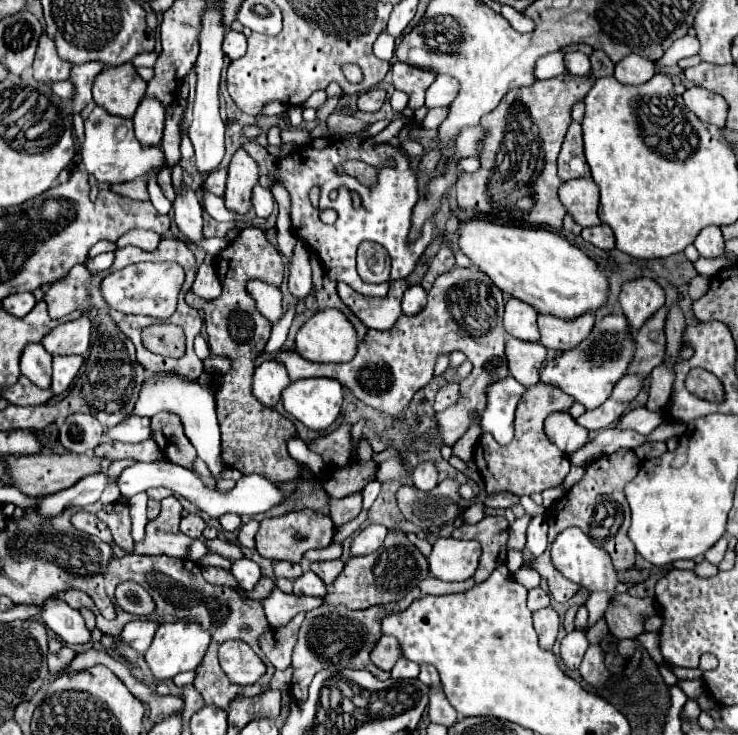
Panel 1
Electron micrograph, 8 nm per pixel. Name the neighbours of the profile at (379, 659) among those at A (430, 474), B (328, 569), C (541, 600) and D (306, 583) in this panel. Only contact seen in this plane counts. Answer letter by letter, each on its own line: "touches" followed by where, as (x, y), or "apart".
A: apart
B: apart
C: apart
D: apart

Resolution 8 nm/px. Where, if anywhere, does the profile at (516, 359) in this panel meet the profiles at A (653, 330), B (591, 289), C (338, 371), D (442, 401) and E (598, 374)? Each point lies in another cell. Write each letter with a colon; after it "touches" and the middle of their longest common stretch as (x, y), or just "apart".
A: apart
B: apart
C: touches (506, 356)
D: apart
E: touches (539, 373)

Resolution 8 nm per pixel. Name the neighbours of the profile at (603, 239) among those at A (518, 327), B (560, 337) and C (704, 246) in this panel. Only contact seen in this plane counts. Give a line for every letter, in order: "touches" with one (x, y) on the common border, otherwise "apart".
A: apart
B: apart
C: apart

